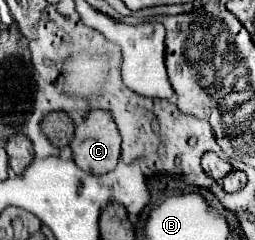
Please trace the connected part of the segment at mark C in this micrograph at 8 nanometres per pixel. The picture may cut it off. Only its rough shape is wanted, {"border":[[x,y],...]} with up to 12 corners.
{"border":[[91,111],[71,141],[93,175],[115,169],[121,137],[107,111]]}

